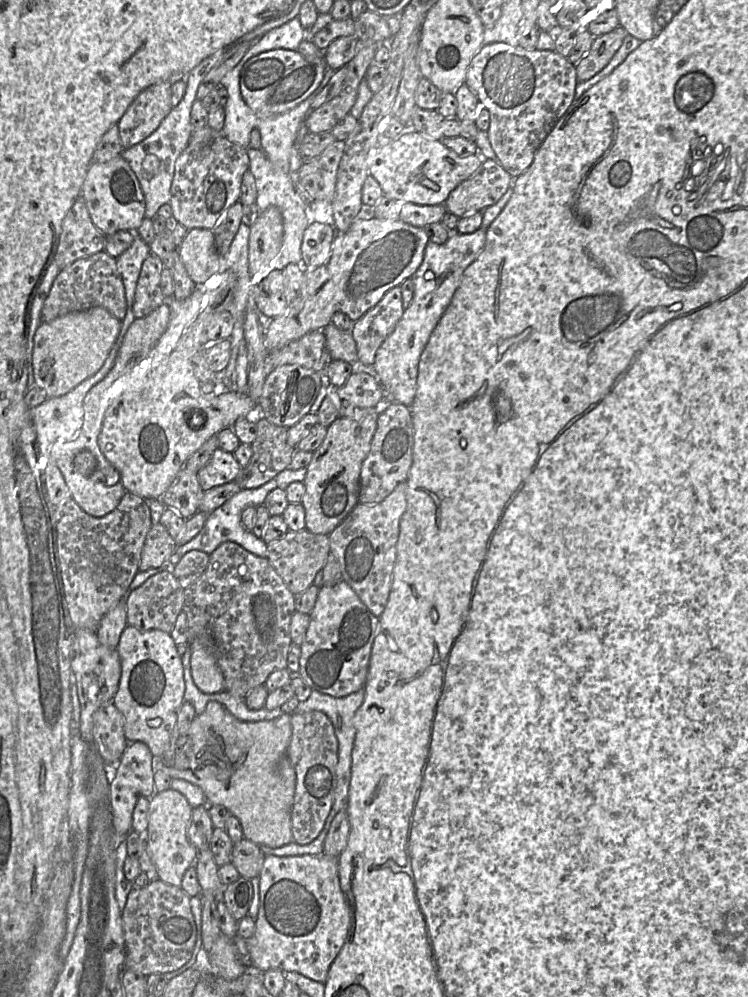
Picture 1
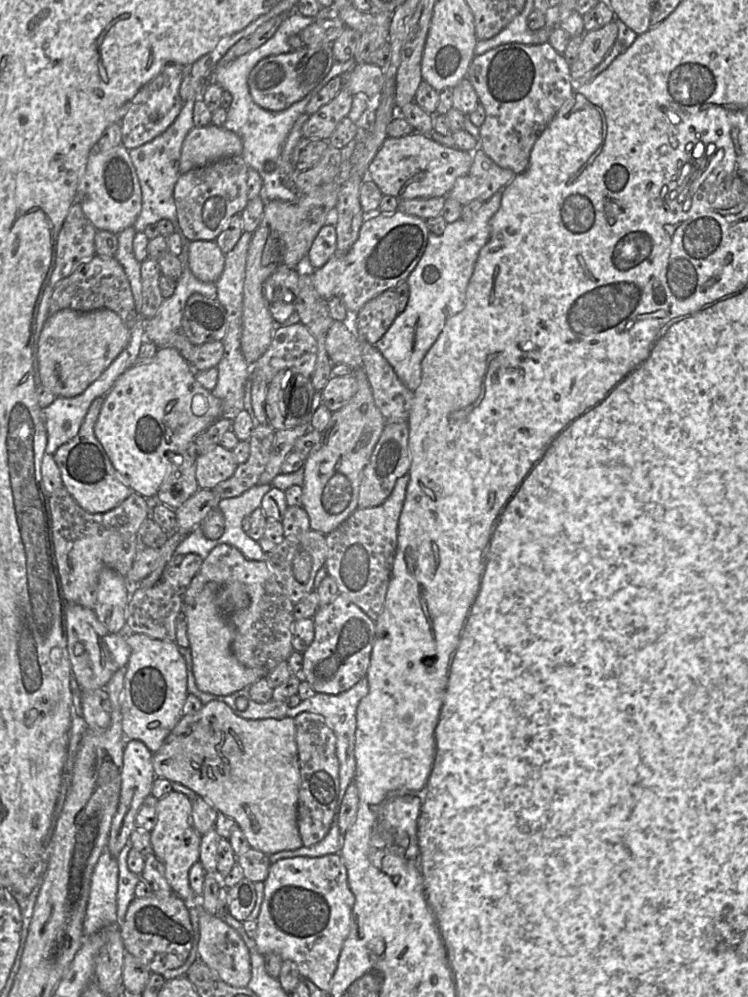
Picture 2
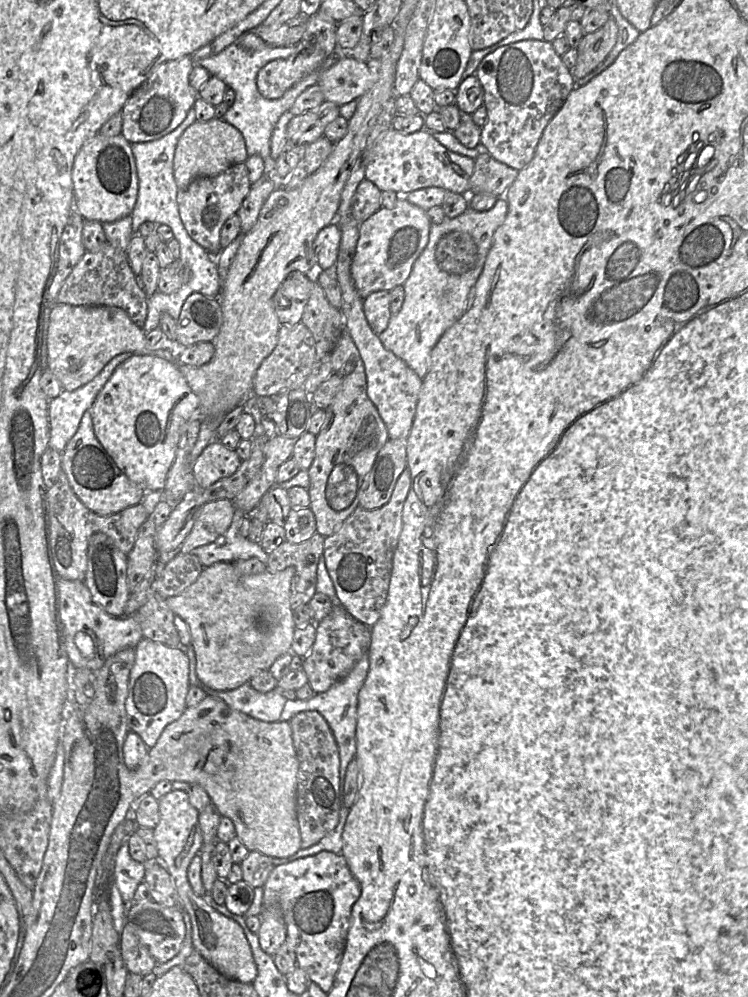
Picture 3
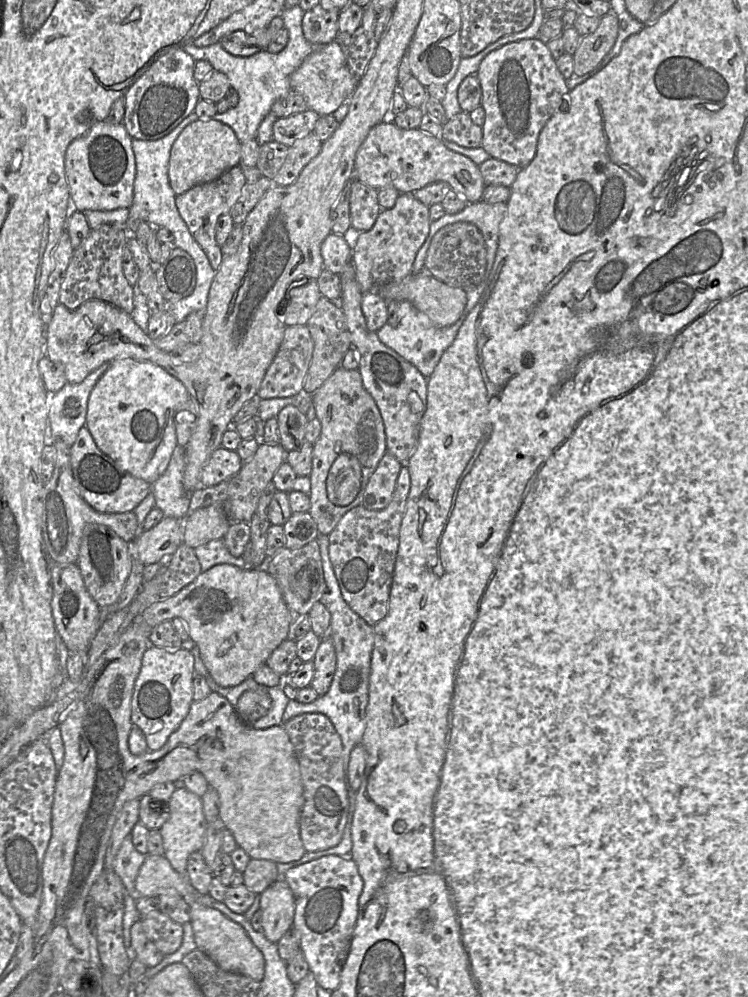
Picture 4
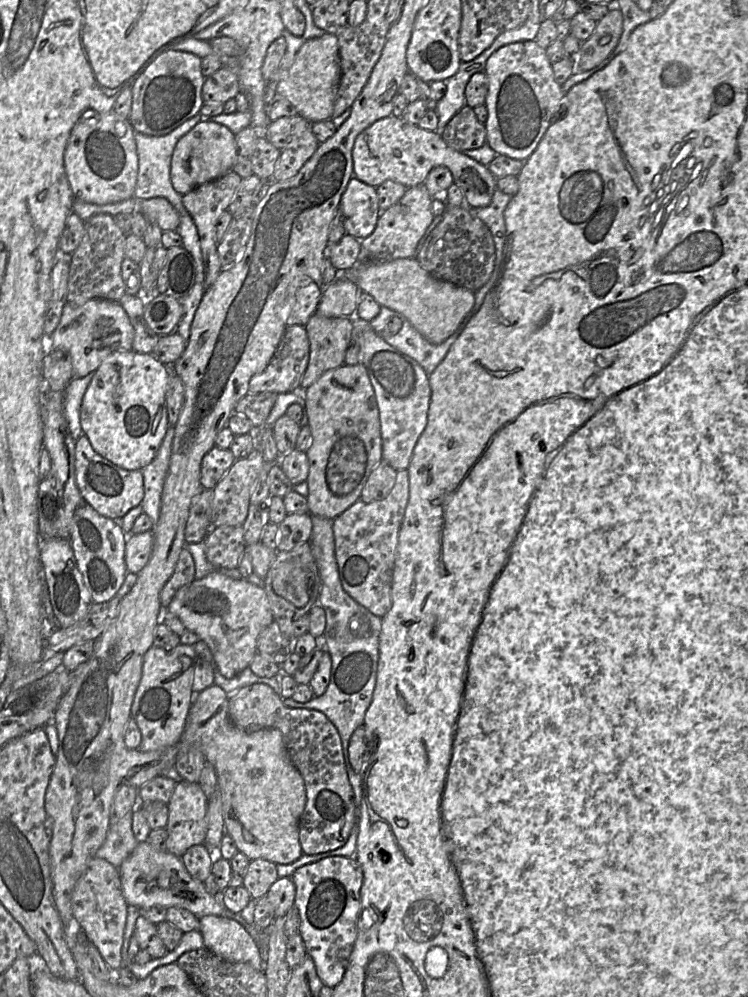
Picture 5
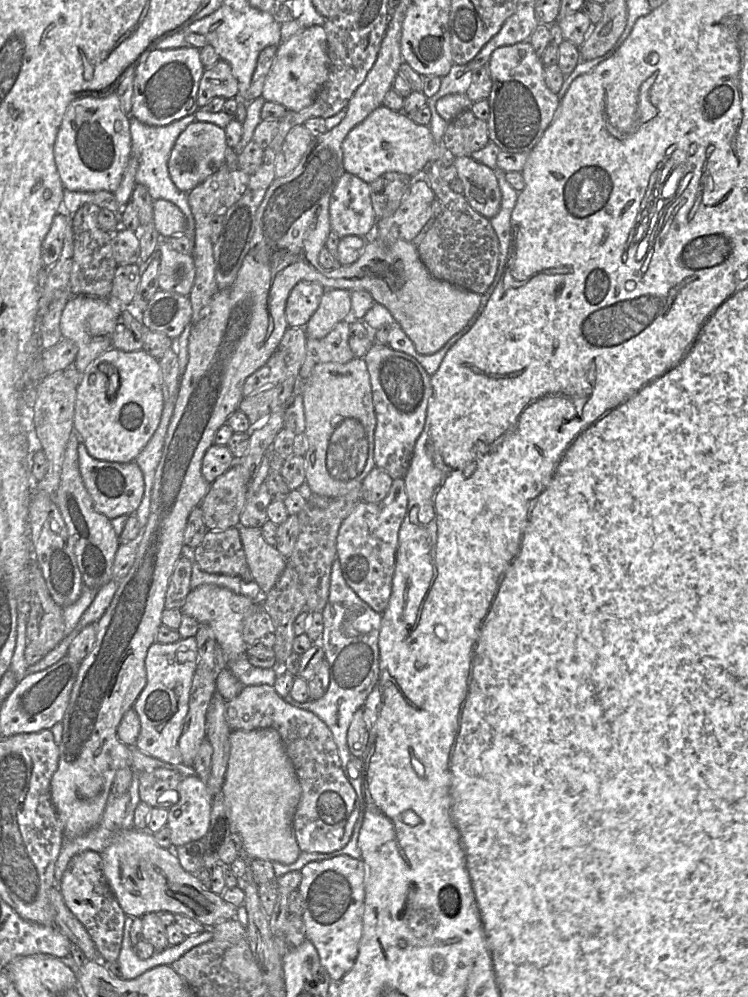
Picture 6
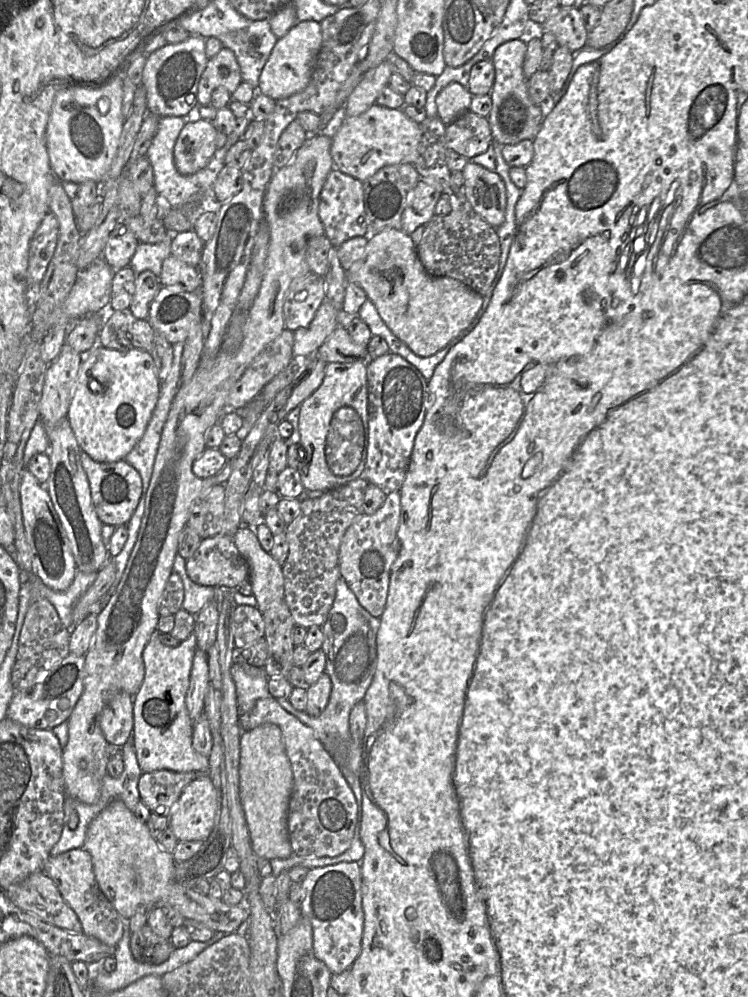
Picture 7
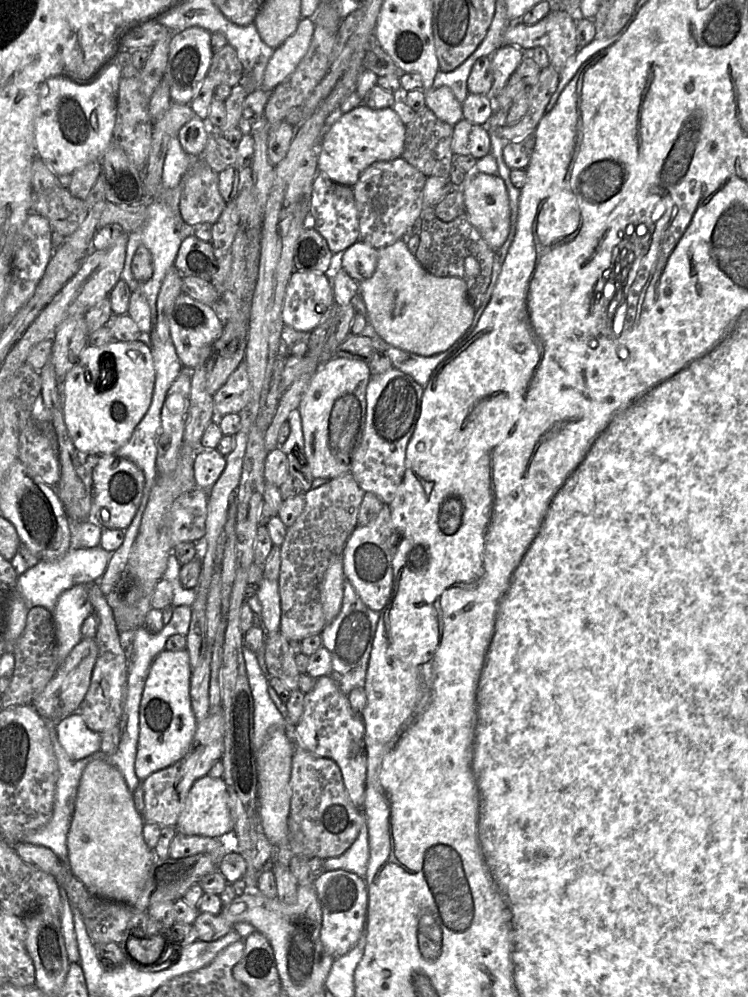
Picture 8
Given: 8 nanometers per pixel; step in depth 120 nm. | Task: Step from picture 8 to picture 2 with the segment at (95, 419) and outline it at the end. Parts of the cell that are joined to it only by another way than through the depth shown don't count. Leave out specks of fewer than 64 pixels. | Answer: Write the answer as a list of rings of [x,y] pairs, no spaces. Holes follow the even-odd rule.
[[[173,347],[159,348],[149,361],[137,362],[125,370],[104,396],[94,434],[121,480],[144,498],[155,498],[177,455],[223,416],[221,401],[195,378],[192,366]]]

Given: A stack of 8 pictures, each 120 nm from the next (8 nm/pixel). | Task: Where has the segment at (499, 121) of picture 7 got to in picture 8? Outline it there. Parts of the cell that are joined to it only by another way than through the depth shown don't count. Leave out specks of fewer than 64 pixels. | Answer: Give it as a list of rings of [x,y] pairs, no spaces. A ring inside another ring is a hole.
[[[514,45],[499,47],[490,57],[493,70],[493,84],[491,87],[490,101],[495,99],[515,72],[522,59],[530,54],[531,50],[524,50]]]

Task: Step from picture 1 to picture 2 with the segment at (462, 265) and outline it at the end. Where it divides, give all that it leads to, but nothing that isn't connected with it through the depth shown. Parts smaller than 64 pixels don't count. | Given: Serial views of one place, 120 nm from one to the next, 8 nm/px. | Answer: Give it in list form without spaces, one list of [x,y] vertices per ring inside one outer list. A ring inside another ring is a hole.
[[[501,188],[488,201],[484,202],[471,221],[459,219],[453,223],[447,223],[445,231],[441,235],[436,235],[429,231],[426,249],[418,264],[407,278],[410,289],[407,306],[403,312],[397,315],[386,333],[374,344],[393,367],[401,382],[412,392],[421,383],[421,363],[423,358],[439,337],[447,321],[465,307],[468,283],[473,274],[480,250],[490,239],[490,221],[500,208],[504,192],[505,188]]]

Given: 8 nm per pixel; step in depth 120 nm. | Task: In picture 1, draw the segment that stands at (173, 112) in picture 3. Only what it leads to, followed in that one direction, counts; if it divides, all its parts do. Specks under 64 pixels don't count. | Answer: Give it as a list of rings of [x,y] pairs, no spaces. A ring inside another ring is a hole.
[[[160,81],[147,87],[127,108],[117,123],[123,150],[142,143],[172,111],[172,82]]]

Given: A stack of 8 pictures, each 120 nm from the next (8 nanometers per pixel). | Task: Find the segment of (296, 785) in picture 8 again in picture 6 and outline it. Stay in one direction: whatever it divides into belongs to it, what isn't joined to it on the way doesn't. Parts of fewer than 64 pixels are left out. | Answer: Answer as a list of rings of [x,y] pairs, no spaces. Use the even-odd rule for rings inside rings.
[[[267,684],[245,686],[236,697],[227,701],[226,720],[232,730],[251,731],[259,728],[274,728],[281,735],[302,790],[293,817],[293,829],[300,850],[330,853],[345,847],[358,818],[358,798],[343,772],[338,748],[328,726],[314,713],[288,704],[273,686]]]

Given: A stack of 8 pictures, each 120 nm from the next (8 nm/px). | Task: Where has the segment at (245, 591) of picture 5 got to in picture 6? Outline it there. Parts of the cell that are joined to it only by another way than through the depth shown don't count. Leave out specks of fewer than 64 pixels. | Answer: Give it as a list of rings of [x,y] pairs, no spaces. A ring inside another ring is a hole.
[[[203,584],[191,589],[181,612],[196,619],[199,624],[209,625],[214,632],[217,644],[222,648],[227,659],[235,659],[246,656],[248,645],[243,639],[243,620],[253,602],[254,600],[249,597],[227,588],[214,584]]]

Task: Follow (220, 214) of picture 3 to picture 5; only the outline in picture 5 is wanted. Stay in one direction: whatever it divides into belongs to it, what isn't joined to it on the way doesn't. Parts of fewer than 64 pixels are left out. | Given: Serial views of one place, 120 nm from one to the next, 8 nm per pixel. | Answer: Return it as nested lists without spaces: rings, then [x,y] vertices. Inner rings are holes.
[[[231,169],[221,177],[201,184],[182,195],[182,203],[197,227],[204,264],[204,281],[206,290],[215,282],[219,273],[223,270],[217,250],[218,242],[216,240],[216,225],[221,214],[224,211],[227,211],[231,204],[241,181],[242,178]]]

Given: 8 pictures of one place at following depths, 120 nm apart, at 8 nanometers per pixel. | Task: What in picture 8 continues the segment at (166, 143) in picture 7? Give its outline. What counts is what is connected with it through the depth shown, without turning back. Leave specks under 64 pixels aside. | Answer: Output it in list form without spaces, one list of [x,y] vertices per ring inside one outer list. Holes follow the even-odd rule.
[[[178,136],[173,137],[168,145],[163,165],[162,187],[166,190],[177,188],[196,159],[198,158],[191,157],[184,152]]]

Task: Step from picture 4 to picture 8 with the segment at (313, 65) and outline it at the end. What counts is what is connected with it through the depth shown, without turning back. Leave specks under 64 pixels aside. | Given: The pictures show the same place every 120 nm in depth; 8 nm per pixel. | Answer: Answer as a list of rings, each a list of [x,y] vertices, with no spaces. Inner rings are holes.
[[[301,19],[296,31],[274,50],[264,72],[262,89],[271,93],[295,71],[309,49],[314,30],[312,19]]]

